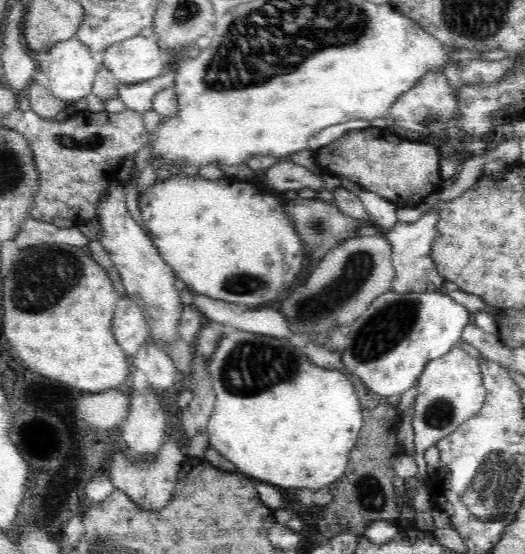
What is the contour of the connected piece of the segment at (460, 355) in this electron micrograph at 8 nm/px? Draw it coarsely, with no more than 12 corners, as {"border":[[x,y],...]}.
{"border":[[459,343],[427,362],[413,404],[418,456],[484,405]]}

